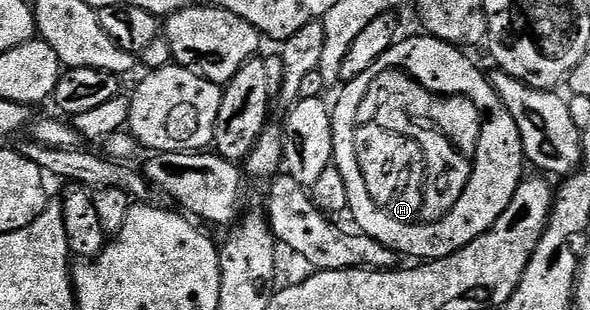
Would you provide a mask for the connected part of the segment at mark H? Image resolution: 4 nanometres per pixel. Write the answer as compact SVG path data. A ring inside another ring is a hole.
M419 35L420 37L408 37L397 40L395 45L389 47L386 55L370 67L370 71L362 71L358 79L347 82L339 90L340 98L332 110L332 134L334 135L334 147L332 159L334 169L340 172L340 181L344 184L344 193L348 196L348 209L356 220L355 228L368 237L378 239L386 247L395 249L397 254L412 259L435 259L437 257L449 257L456 253L466 243L478 239L487 229L496 222L498 215L506 211L510 199L514 199L514 191L526 173L526 162L522 151L522 139L518 135L518 127L514 119L510 119L510 111L501 103L500 96L492 89L492 82L487 76L476 70L476 65L467 57L463 48L451 45L445 41L439 41L437 37Z

